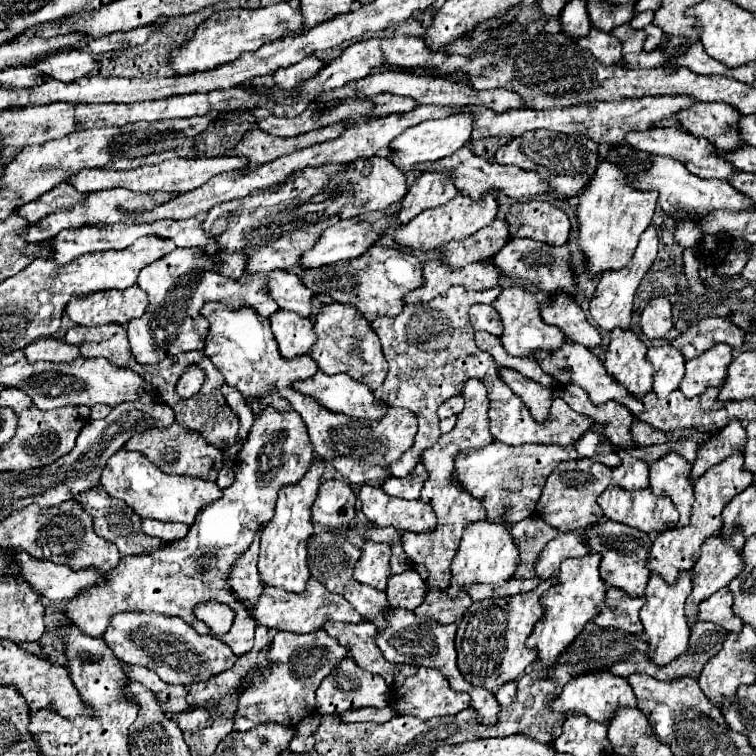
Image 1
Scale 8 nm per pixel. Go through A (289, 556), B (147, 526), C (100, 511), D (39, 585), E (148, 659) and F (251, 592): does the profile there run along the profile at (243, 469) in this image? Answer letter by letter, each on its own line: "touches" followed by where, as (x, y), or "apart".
A: touches (282, 488)
B: touches (179, 539)
C: touches (145, 553)
D: touches (87, 587)
E: touches (155, 612)
F: touches (234, 564)

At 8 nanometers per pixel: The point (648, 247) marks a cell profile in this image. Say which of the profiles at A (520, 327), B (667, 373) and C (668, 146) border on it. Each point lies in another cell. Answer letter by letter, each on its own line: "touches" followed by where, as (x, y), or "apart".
A: apart
B: apart
C: apart

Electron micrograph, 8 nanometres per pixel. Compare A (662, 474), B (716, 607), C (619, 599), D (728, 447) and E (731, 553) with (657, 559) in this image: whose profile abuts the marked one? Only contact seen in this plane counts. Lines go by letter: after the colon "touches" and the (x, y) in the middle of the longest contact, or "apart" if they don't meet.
A: touches (690, 510)
B: apart
C: apart
D: touches (715, 465)
E: touches (700, 549)

